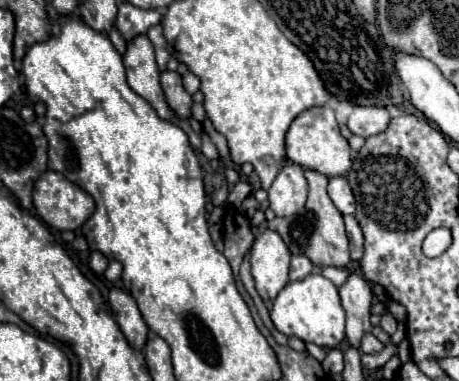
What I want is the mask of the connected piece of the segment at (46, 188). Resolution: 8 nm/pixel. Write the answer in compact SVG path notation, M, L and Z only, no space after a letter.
M48 171L36 183L34 207L50 227L74 231L94 213L94 199L62 173Z

